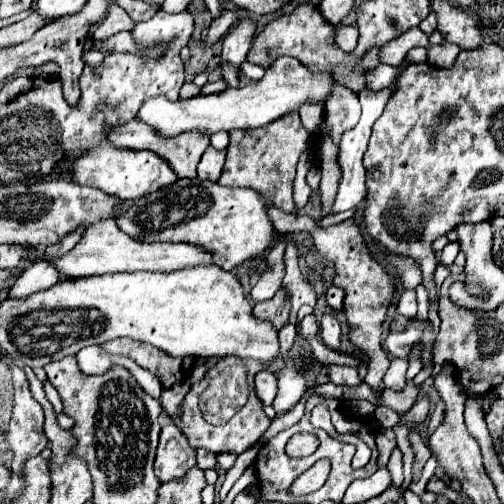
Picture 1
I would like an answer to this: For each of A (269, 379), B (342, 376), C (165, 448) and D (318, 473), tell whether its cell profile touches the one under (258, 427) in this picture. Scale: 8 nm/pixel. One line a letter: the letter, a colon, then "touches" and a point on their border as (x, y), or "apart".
A: touches (259, 400)
B: apart
C: touches (185, 437)
D: apart

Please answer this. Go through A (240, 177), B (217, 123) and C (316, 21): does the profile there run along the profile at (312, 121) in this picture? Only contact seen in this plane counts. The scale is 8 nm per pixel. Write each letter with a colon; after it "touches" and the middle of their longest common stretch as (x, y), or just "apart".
A: touches (302, 124)
B: touches (311, 100)
C: apart

